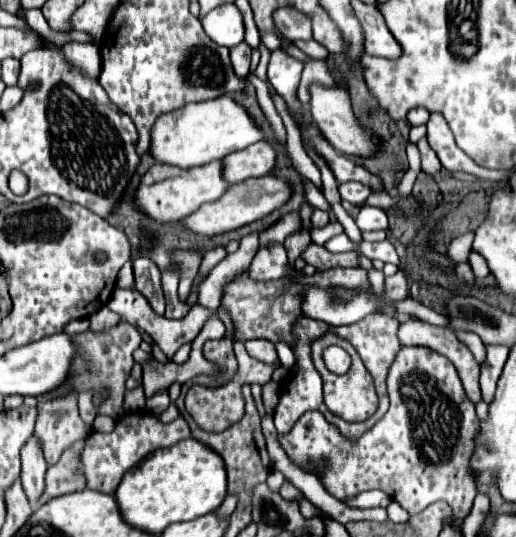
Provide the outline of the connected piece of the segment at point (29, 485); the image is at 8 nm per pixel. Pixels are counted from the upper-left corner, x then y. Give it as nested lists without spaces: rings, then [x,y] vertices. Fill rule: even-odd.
[[[31,437],[21,451],[21,485],[33,507],[39,507],[39,499],[45,491],[45,471],[47,463],[43,459],[41,447],[37,439]]]

